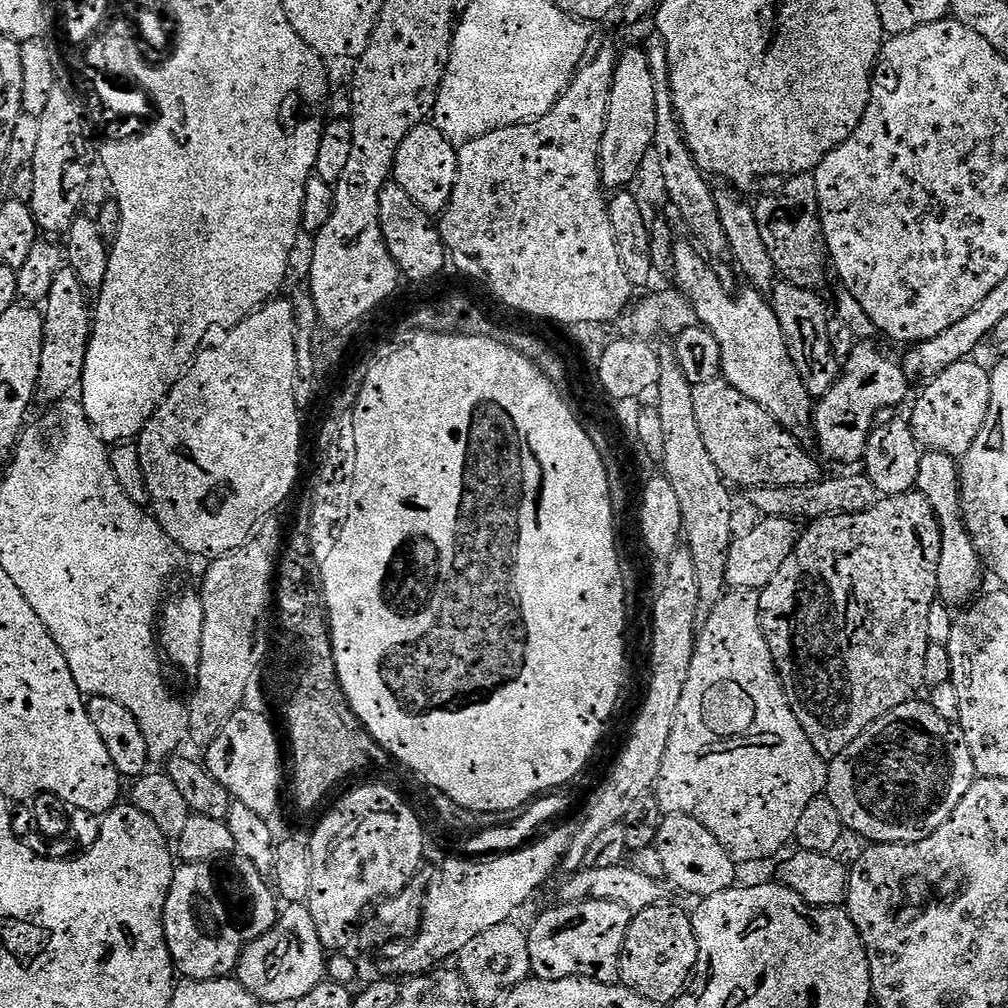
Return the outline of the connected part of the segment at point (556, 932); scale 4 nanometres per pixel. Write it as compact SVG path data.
M580 900L577 904L557 903L556 908L548 908L527 929L530 950L531 975L538 979L566 979L581 976L604 984L620 984L620 955L626 942L626 930L634 913L618 902L605 900Z

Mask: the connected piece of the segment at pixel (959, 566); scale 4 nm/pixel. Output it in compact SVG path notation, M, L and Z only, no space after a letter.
M936 450L925 451L919 462L917 489L924 493L931 509L938 518L942 534L942 550L938 568L938 598L948 608L963 607L976 590L976 568L978 557L972 545L968 528L965 526L964 511L960 498L960 471L955 457Z

